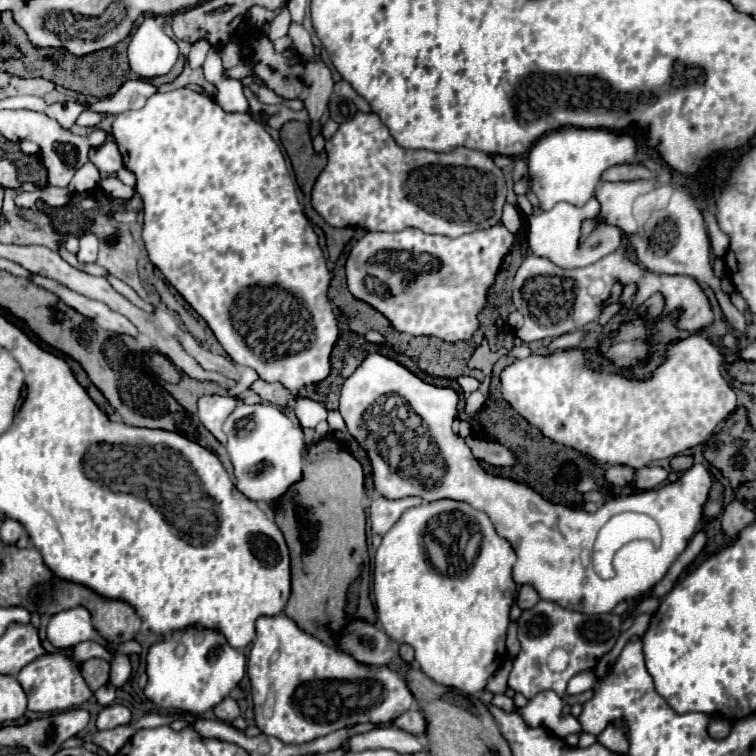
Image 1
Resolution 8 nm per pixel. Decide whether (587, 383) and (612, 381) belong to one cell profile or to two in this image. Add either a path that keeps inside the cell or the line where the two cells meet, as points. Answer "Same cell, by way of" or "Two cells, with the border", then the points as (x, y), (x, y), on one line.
Same cell, by way of (599, 378)

